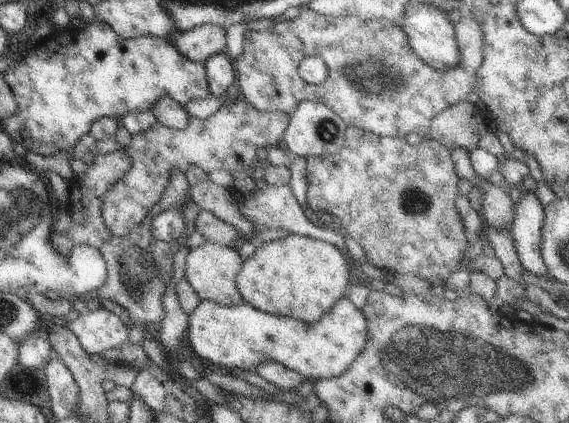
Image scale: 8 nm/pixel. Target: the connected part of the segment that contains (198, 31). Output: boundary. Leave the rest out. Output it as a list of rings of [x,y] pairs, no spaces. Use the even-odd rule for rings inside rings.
[[[213,23],[182,32],[174,41],[175,48],[190,61],[205,63],[210,56],[226,53],[227,31]]]

